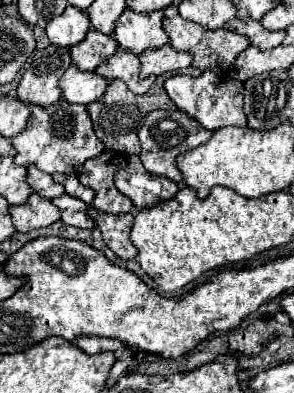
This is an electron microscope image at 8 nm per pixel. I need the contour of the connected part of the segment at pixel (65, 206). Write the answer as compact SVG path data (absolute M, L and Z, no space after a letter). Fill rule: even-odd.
M63 194L53 200L53 204L61 210L61 220L75 228L93 228L95 222L87 216L87 204L79 198Z

